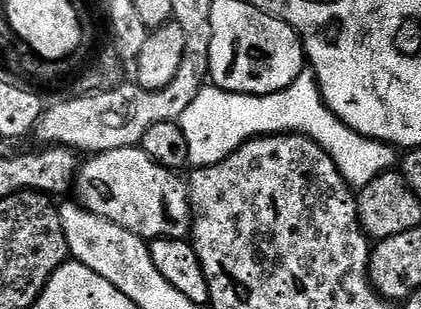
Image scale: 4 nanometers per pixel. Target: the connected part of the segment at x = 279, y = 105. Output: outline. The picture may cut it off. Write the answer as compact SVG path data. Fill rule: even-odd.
M312 69L301 71L285 90L274 94L232 94L212 84L201 87L199 96L191 100L191 108L180 118L183 136L187 136L189 160L194 167L214 166L231 156L244 142L263 138L270 134L302 134L315 140L331 156L337 170L345 177L354 191L363 189L380 174L394 169L399 154L387 142L376 142L373 138L355 132L339 116L335 116L325 105L317 76Z

